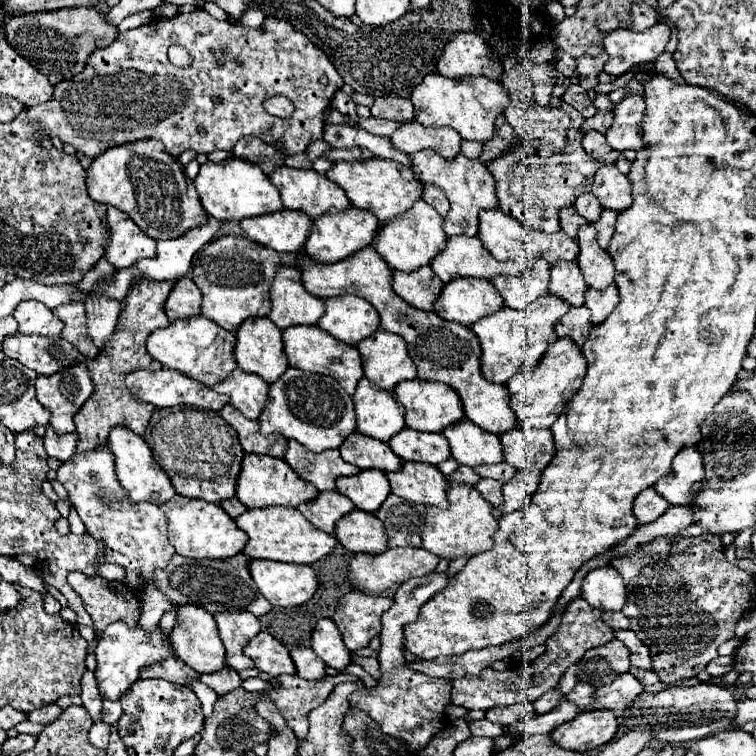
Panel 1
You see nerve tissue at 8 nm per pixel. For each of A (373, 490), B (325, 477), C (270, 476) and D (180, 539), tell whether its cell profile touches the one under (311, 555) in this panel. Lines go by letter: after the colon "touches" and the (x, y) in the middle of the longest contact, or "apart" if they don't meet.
A: apart
B: apart
C: touches (273, 506)
D: touches (243, 532)

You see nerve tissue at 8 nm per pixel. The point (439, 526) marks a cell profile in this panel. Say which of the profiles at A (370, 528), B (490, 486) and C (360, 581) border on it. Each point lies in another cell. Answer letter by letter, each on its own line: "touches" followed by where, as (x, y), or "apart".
A: apart
B: touches (484, 497)
C: touches (430, 552)

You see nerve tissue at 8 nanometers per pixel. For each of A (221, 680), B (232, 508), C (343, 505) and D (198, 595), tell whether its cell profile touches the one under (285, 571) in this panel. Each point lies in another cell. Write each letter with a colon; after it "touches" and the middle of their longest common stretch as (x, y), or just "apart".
A: apart
B: apart
C: apart
D: touches (256, 585)

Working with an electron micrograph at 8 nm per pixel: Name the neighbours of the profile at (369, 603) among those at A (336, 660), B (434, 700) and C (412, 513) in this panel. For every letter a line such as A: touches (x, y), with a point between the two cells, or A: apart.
A: touches (341, 635)
B: touches (383, 613)
C: apart

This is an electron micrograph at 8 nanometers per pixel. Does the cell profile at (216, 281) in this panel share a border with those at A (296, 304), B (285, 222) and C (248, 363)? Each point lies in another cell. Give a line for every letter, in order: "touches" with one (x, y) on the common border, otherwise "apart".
A: touches (270, 288)
B: touches (260, 244)
C: touches (251, 317)

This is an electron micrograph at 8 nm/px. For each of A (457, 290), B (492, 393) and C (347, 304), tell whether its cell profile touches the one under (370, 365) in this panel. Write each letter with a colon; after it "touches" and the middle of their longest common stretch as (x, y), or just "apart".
A: apart
B: touches (406, 347)
C: touches (368, 336)

